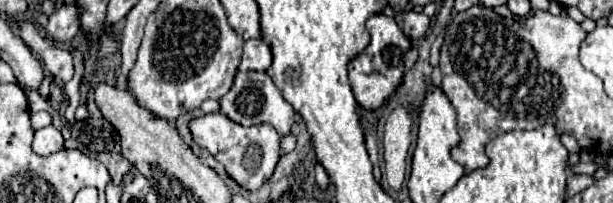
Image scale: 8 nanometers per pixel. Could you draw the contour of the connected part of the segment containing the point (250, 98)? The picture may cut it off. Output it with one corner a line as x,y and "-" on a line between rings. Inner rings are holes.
236,73
232,89
220,99
220,113
244,127
268,123
276,129
276,133
280,133
280,137
290,135
290,129
294,125
292,105
282,97
280,89
266,73

